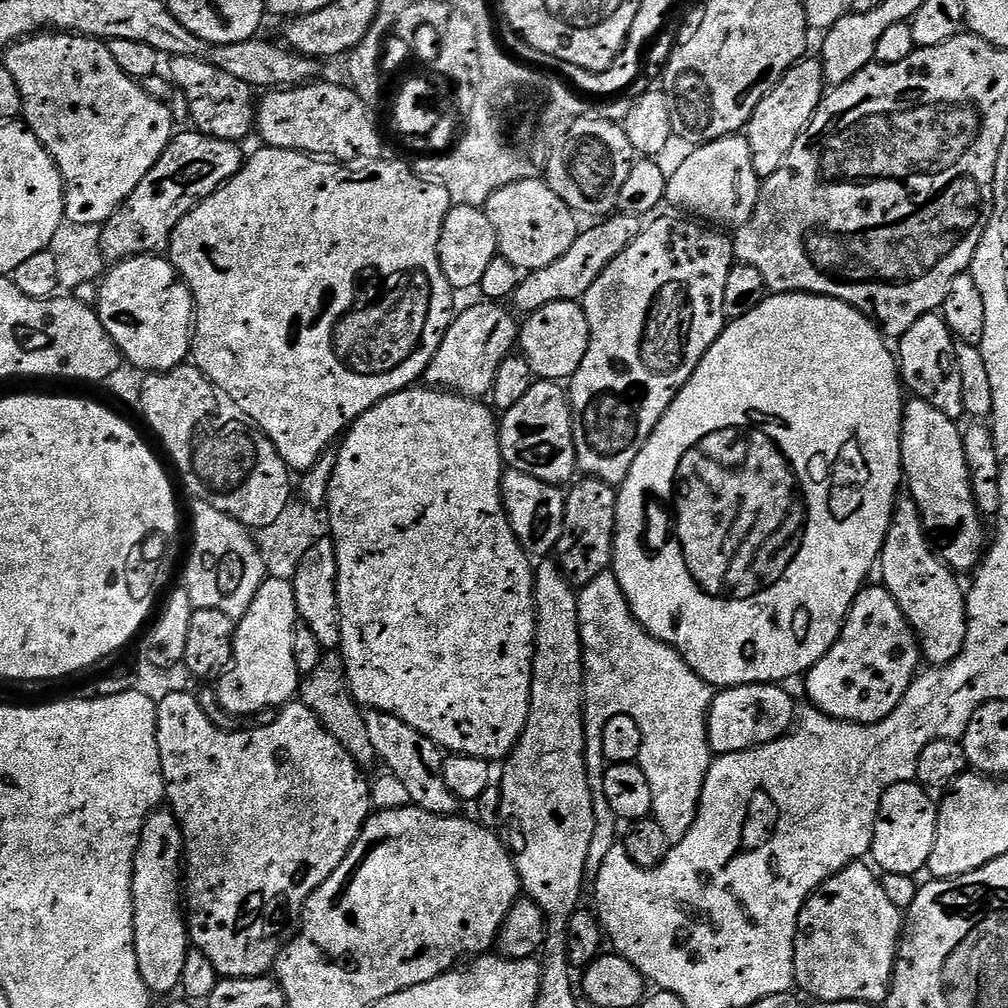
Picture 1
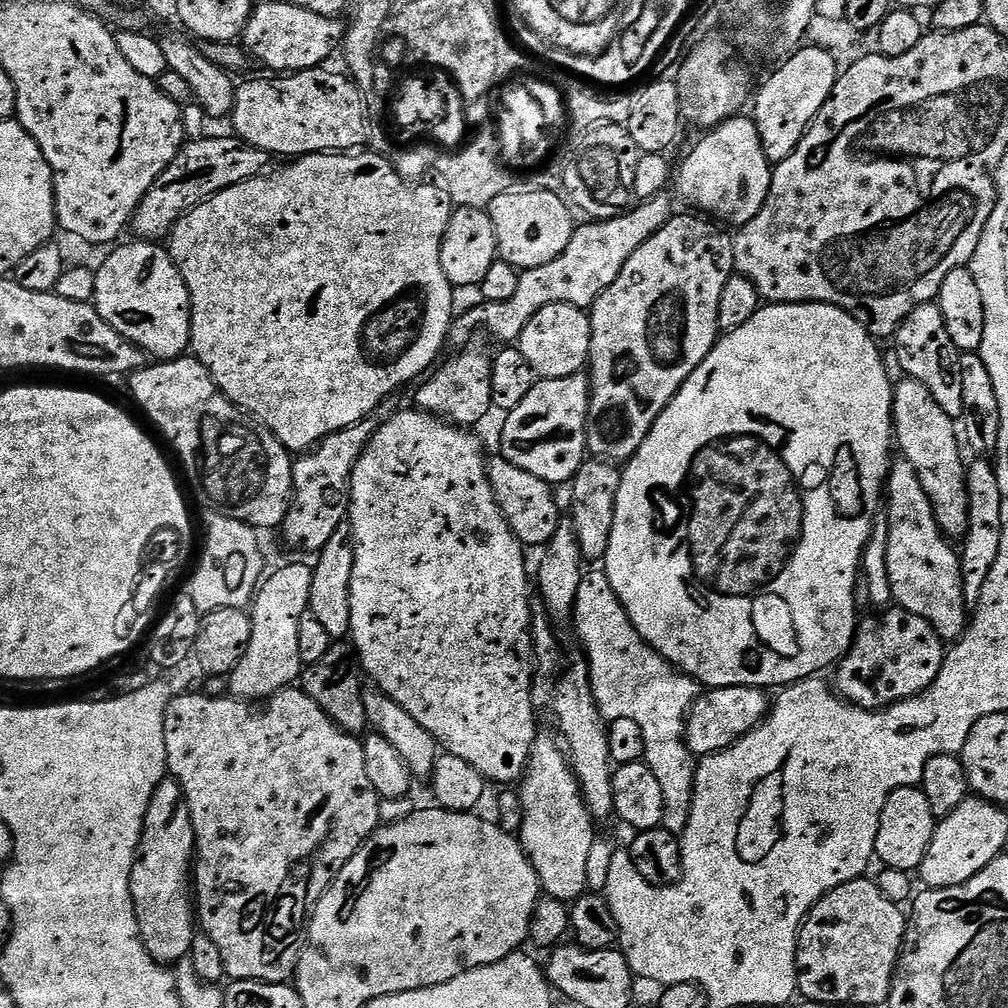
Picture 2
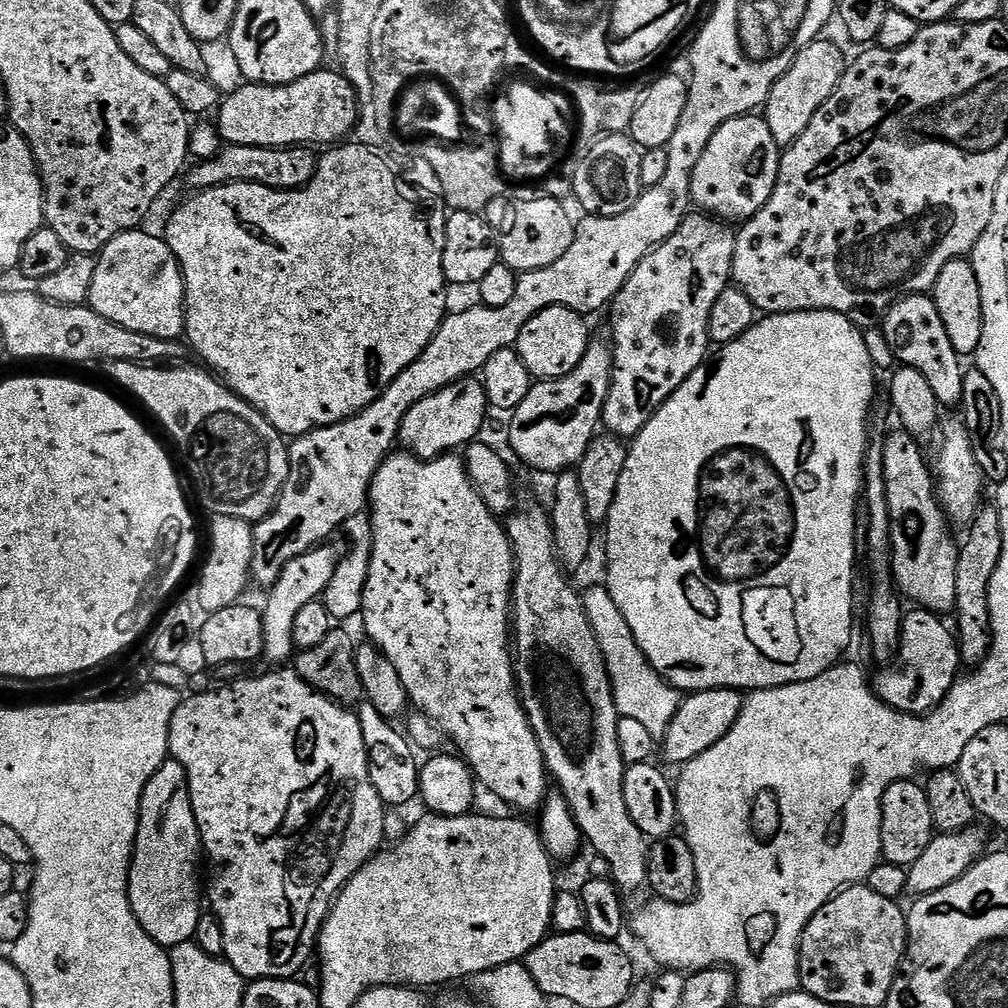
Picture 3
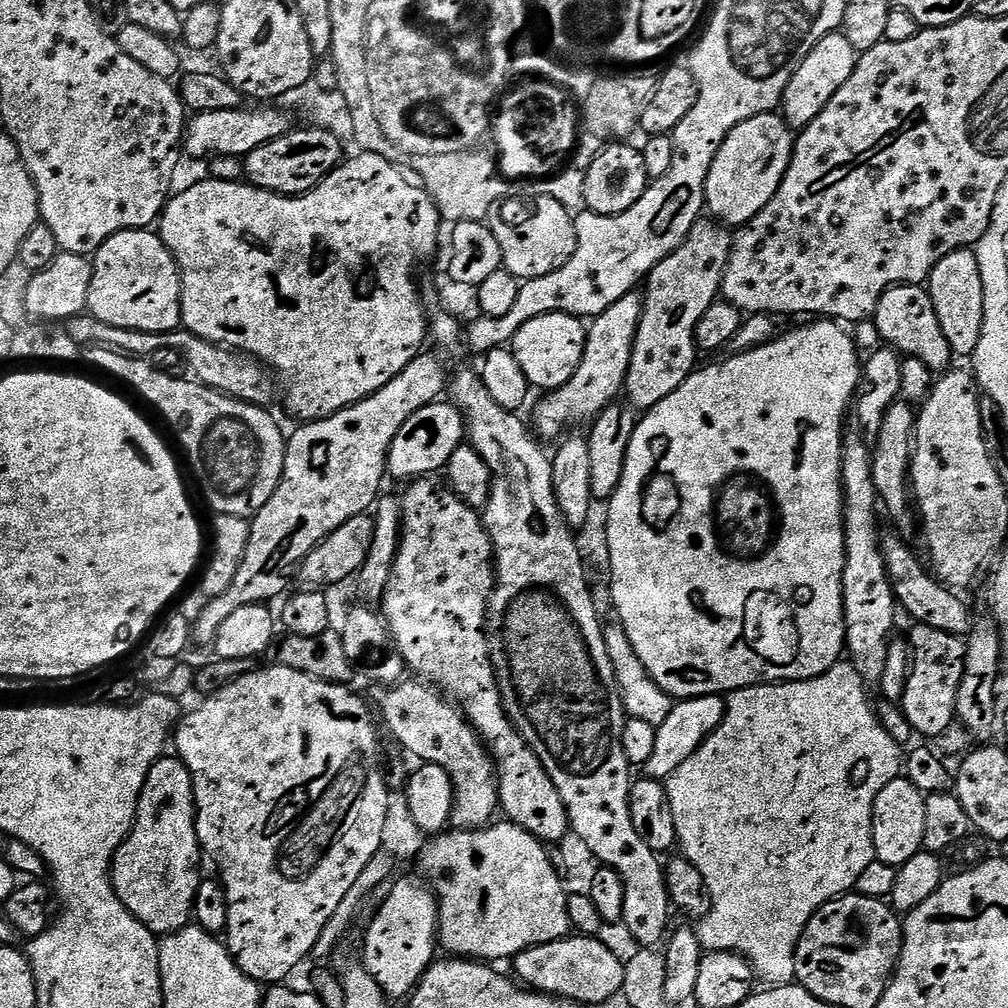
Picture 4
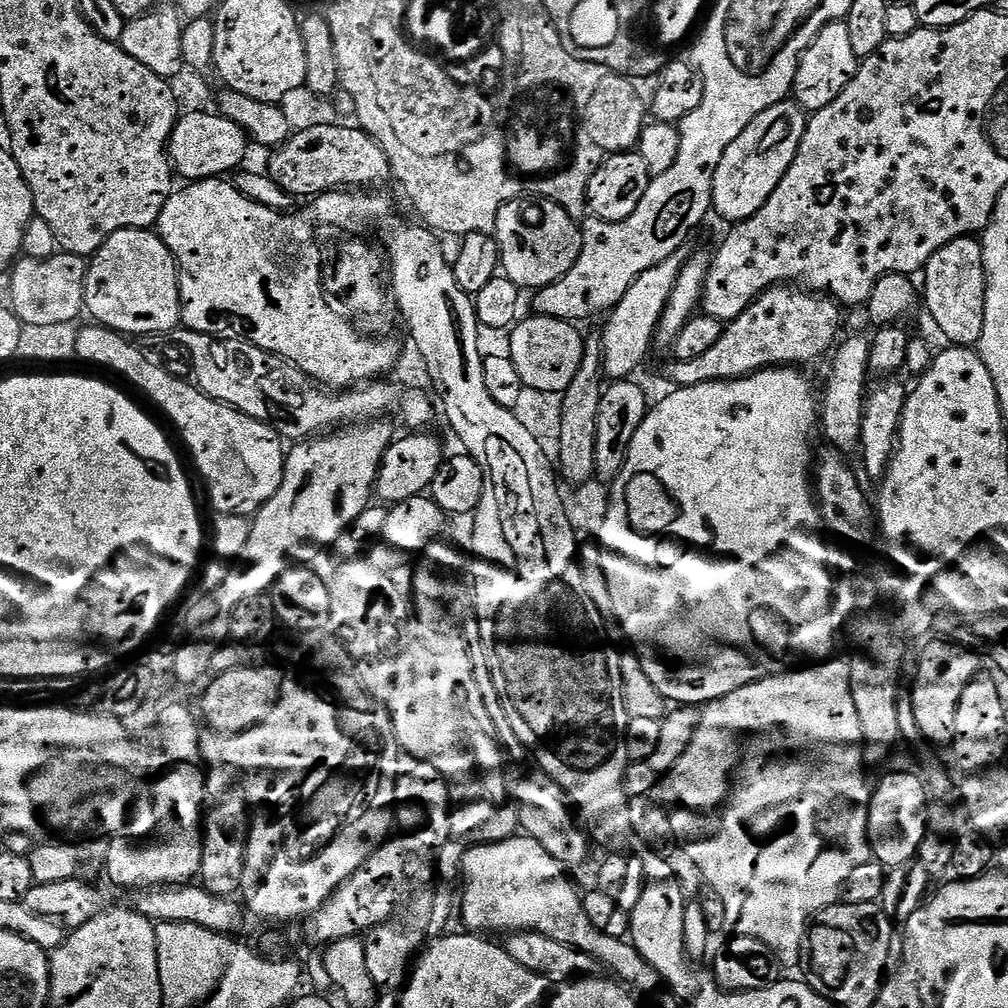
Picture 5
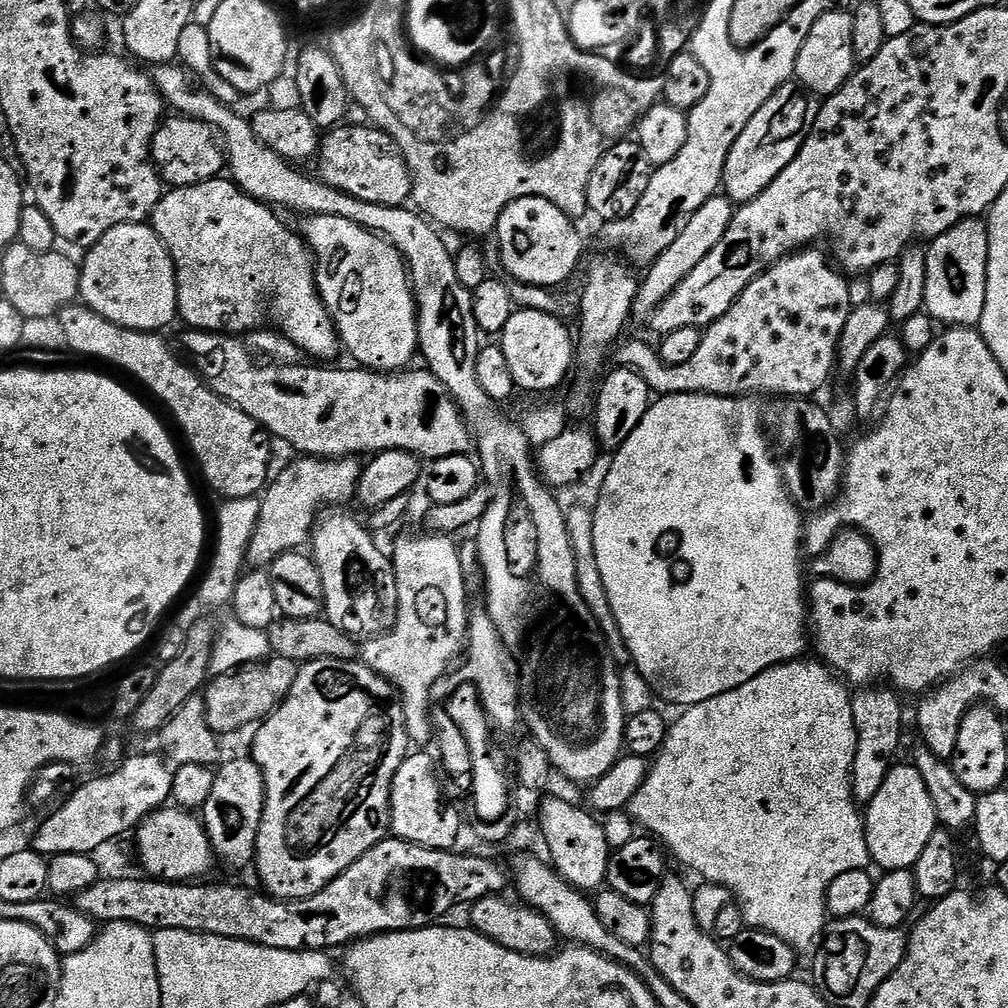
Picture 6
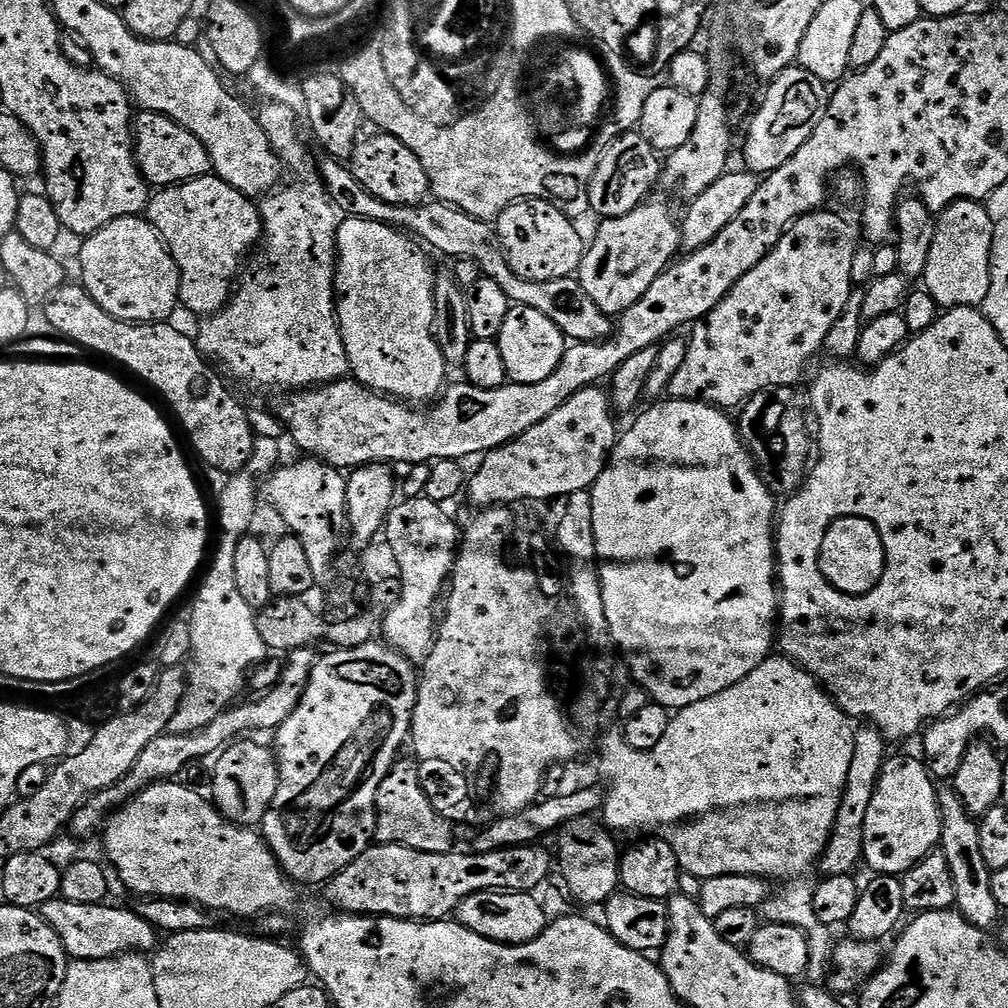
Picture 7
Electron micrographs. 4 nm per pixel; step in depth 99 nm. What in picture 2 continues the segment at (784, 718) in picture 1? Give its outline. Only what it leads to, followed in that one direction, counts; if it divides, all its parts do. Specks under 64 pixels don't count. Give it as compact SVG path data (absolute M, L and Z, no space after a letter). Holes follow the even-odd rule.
M730 686L710 688L701 691L700 697L692 703L688 719L684 722L684 741L693 757L703 758L722 752L734 742L738 742L747 732L757 728L767 718L770 696L763 688Z

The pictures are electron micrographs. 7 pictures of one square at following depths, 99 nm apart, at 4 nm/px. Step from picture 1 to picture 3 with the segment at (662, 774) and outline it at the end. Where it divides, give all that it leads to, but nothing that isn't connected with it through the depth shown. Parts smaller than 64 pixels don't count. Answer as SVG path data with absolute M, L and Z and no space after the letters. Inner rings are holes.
M607 587L583 589L582 599L586 618L590 618L590 626L594 630L594 638L598 638L598 650L602 650L602 658L606 662L616 709L621 716L642 722L642 726L646 726L652 736L663 737L668 723L680 708L680 689L672 687L658 674L658 670L654 670L654 666L650 666L638 642L634 642L634 634L626 618L622 618L622 610L614 606L614 598L610 598Z

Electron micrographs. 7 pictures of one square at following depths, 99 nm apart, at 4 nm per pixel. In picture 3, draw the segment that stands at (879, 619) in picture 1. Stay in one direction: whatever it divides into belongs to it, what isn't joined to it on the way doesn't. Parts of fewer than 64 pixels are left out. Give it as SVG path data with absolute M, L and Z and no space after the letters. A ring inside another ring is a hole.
M917 607L912 611L904 617L900 655L879 669L876 680L874 676L874 691L883 704L900 712L909 712L911 716L922 716L934 711L955 686L962 672L962 661L953 629L949 625L948 629L937 613L926 608Z

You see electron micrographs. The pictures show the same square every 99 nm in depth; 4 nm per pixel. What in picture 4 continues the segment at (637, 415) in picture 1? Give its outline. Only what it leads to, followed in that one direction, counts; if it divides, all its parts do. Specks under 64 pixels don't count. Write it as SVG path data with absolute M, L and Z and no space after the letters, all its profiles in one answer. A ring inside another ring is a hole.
M701 218L690 230L690 234L678 246L678 250L671 252L654 270L646 277L648 289L643 289L644 309L640 325L636 331L634 350L630 358L630 370L624 383L627 403L637 410L647 410L658 406L662 398L666 398L687 376L691 376L697 367L698 349L696 346L696 327L698 318L710 310L710 306L718 299L724 283L724 271L728 265L728 259L732 253L733 233L725 225L715 218Z

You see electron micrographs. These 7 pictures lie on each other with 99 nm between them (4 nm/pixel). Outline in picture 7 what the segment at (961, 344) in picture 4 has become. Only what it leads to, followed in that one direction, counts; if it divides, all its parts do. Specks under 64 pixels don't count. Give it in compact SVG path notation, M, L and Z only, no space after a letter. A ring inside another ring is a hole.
M956 200L939 213L923 287L934 298L937 309L980 308L986 294L990 294L991 277L992 219L987 207L979 200Z

